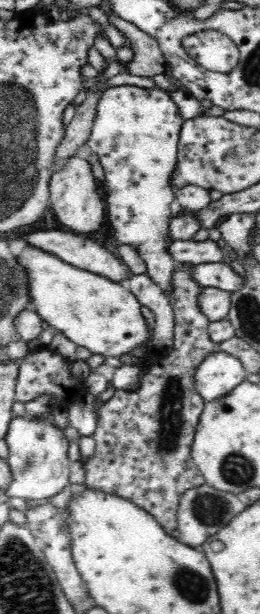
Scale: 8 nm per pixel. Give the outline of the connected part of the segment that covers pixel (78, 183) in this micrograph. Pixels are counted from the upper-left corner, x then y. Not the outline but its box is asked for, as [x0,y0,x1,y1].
[50,156,107,234]

